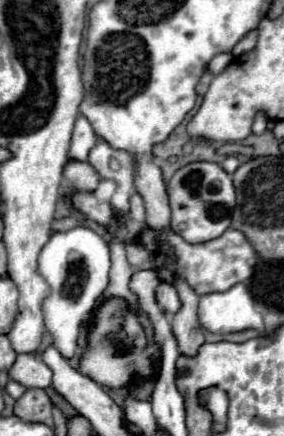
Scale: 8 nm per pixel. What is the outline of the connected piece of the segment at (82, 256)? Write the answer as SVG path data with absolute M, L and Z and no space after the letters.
M76 227L64 233L54 233L38 259L38 269L52 287L52 295L44 301L46 331L52 333L52 345L68 359L76 351L78 329L90 319L98 305L98 297L108 285L110 249L106 241L88 227Z

